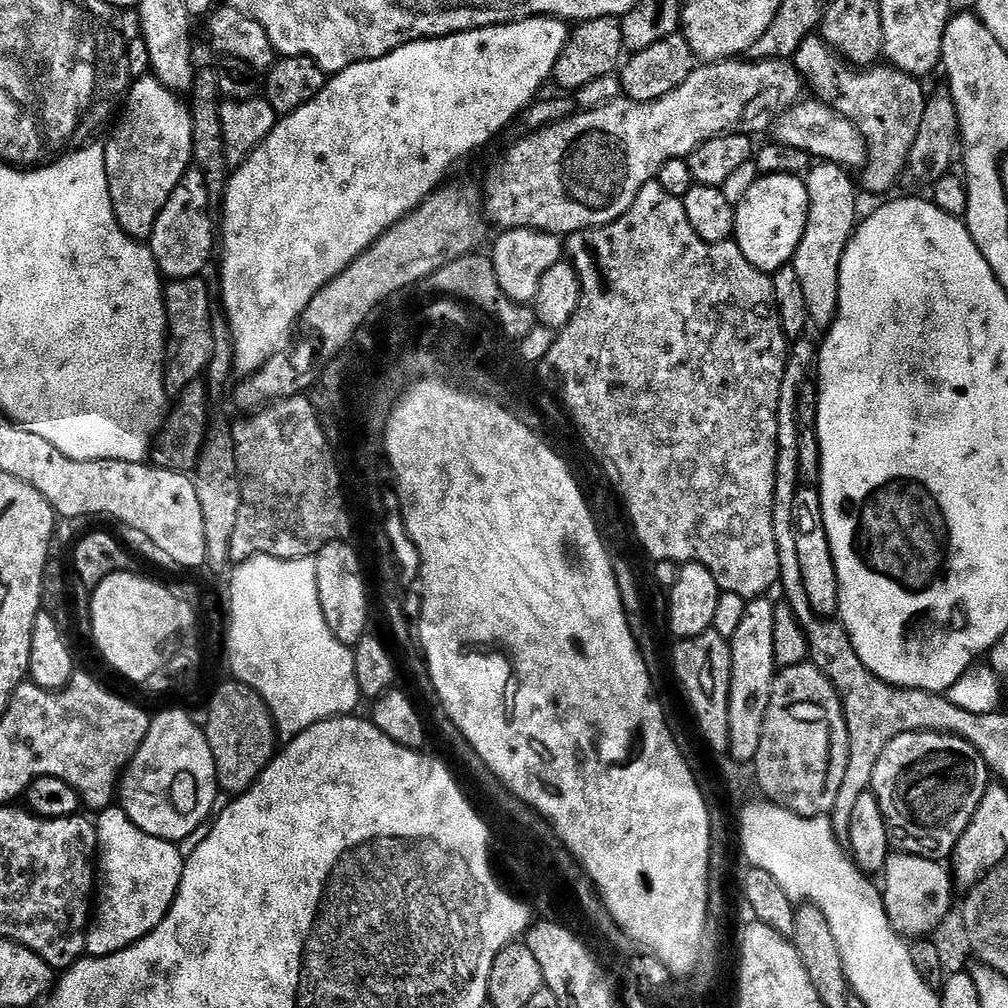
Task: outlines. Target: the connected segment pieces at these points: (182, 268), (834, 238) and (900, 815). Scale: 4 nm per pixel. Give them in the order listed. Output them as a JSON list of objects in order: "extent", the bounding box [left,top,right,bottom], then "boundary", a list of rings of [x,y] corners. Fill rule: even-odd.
[{"extent":[150,166,218,281],"boundary":[[[195,166],[188,168],[178,186],[174,186],[174,194],[166,198],[166,206],[162,206],[150,237],[150,247],[161,277],[169,281],[189,280],[203,273],[212,256],[212,243],[218,240],[217,233],[216,236],[212,233],[212,204],[214,198],[206,190],[206,178],[202,178]]]},{"extent":[790,162,858,322],"boundary":[[[816,162],[806,173],[808,186],[808,221],[806,230],[802,234],[802,242],[798,242],[798,250],[790,261],[790,267],[798,270],[798,282],[802,285],[802,295],[806,297],[806,310],[809,321],[825,320],[831,322],[836,318],[838,306],[838,278],[840,277],[840,263],[842,254],[856,230],[858,215],[856,216],[856,188],[852,185],[849,169],[831,162]]]},{"extent":[871,732,990,862],"boundary":[[[903,732],[882,750],[878,766],[874,766],[871,792],[882,806],[882,818],[886,818],[888,835],[893,841],[900,840],[899,851],[927,860],[944,862],[956,850],[956,844],[970,826],[990,783],[990,771],[979,747],[970,746],[957,736],[945,732]]]}]

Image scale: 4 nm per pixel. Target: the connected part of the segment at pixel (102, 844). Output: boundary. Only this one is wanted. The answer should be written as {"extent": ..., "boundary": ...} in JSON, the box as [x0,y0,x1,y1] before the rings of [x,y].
{"extent":[86,806,185,956],"boundary":[[[109,806],[95,817],[96,847],[98,849],[98,899],[94,904],[94,919],[89,923],[86,946],[87,955],[109,956],[126,950],[134,942],[146,938],[160,925],[170,910],[180,889],[184,873],[185,853],[180,853],[171,840],[154,838],[138,827],[119,806]]]}

